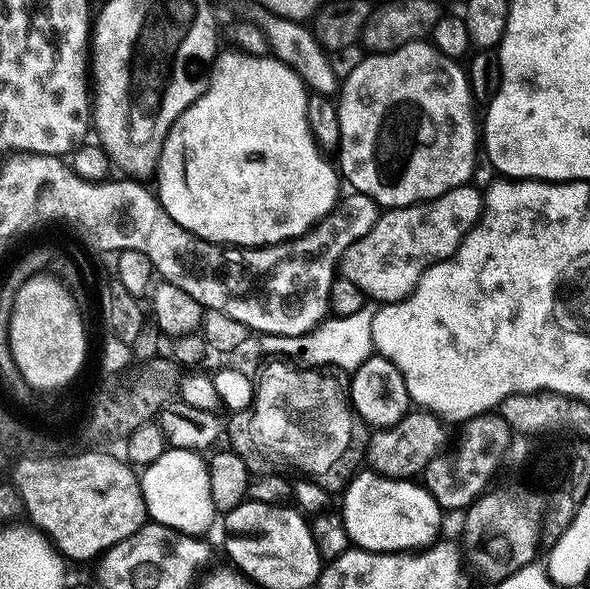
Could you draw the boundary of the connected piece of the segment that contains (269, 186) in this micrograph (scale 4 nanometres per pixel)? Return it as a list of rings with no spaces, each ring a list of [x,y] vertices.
[[[239,50],[231,51],[221,51],[217,55],[208,73],[208,89],[190,107],[182,110],[182,114],[170,126],[164,139],[164,145],[160,150],[160,160],[157,161],[154,171],[156,198],[166,210],[166,214],[170,214],[170,218],[174,218],[174,222],[178,222],[178,226],[182,226],[187,232],[198,238],[209,240],[211,244],[254,248],[265,244],[281,244],[284,240],[296,240],[299,236],[305,236],[337,207],[342,196],[342,191],[340,192],[341,177],[338,175],[333,161],[331,164],[323,156],[325,153],[315,137],[312,136],[310,122],[306,118],[306,106],[310,92],[300,80],[298,73],[271,55],[251,56]]]

